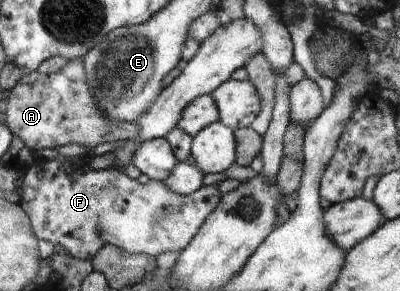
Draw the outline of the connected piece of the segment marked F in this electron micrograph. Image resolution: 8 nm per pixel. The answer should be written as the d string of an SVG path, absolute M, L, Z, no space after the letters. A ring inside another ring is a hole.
M38 156L32 164L23 170L21 196L18 202L33 220L33 231L42 240L60 244L67 254L74 258L91 260L105 245L113 244L127 253L156 256L168 250L182 251L195 238L201 227L221 202L221 191L218 184L202 185L192 195L173 193L162 181L150 179L141 185L113 167L94 169L88 166L87 157L65 157L44 159Z

